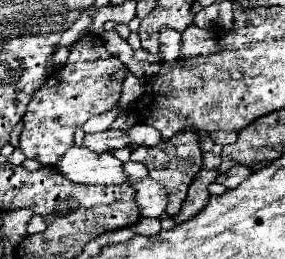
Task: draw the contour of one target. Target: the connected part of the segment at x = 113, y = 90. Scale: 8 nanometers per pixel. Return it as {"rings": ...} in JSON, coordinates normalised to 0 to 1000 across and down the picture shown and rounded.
{"rings":[[[298,131],[263,154],[242,185],[242,232],[221,263],[193,270],[158,332],[144,332],[95,409],[81,448],[81,510],[67,525],[67,571],[109,618],[130,618],[144,641],[193,641],[207,610],[256,556],[256,510],[284,494],[319,448],[361,440],[404,417],[425,332],[439,309],[439,247],[411,224],[386,232],[386,205],[354,170],[319,154],[354,154],[333,131]]]}

